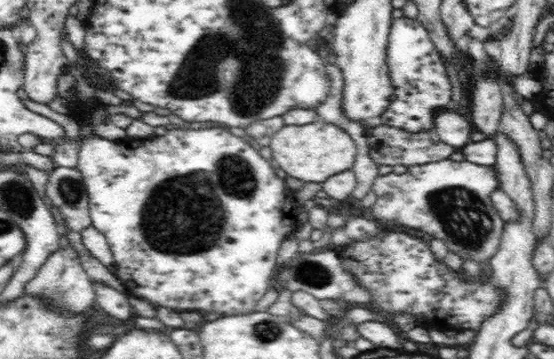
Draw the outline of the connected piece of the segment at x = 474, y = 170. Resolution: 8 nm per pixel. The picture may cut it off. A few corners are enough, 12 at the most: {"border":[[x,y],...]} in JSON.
{"border":[[449,158],[374,179],[379,223],[489,263],[494,166]]}

